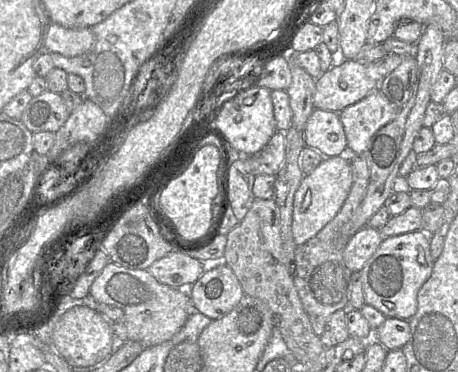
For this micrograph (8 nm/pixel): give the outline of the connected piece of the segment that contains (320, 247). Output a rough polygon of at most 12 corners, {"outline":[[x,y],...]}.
{"outline":[[349,156],[353,184],[336,216],[297,246],[294,284],[312,329],[348,309],[352,271],[342,228],[370,171]]}

